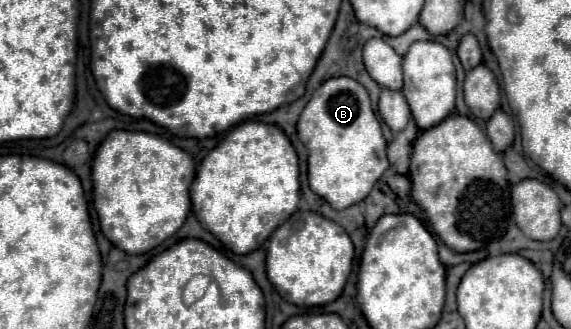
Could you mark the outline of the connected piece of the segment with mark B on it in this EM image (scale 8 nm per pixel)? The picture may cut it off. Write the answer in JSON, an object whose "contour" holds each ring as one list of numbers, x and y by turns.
{"contour":[[349,76,329,78,313,92,311,100,305,104,305,108,297,120,297,136,309,150,307,178,309,178,311,190,315,194,319,194,321,198,325,198,335,210,343,210,343,208,349,208,349,206,361,202,389,166,387,142,383,138,381,124,371,108,369,94,367,94,365,86,361,86,357,80,353,80]]}

